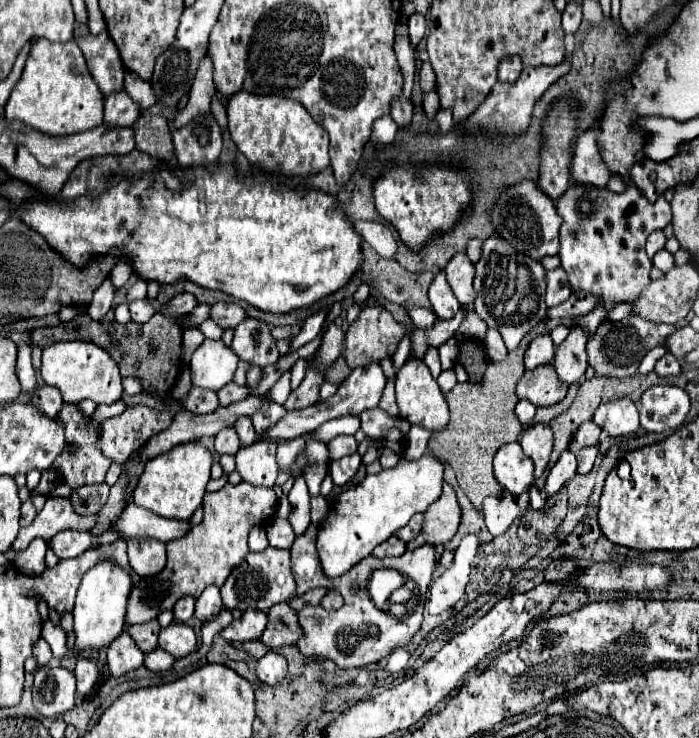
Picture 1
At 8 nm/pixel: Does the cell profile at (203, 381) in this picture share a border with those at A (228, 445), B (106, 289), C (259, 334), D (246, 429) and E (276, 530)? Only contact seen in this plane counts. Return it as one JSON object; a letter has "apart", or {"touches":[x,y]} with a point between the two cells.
{"A":"apart","B":"apart","C":{"touches":[234,352]},"D":"apart","E":"apart"}

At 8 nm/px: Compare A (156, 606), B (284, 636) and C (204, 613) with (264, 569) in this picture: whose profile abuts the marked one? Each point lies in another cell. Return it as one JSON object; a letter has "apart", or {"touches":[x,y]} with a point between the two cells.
{"A":{"touches":[234,567]},"B":{"touches":[275,604]},"C":{"touches":[221,597]}}

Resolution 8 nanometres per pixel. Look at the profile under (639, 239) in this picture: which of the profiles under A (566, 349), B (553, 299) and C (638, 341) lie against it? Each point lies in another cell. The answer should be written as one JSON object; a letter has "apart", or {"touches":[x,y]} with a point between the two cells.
{"A":{"touches":[582,329]},"B":{"touches":[567,277]},"C":{"touches":[597,326]}}

